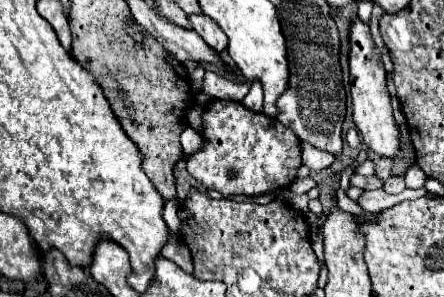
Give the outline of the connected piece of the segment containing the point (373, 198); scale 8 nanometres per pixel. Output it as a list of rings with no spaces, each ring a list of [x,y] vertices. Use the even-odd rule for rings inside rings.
[[[425,187],[420,189],[405,189],[400,194],[388,194],[383,189],[376,189],[363,192],[357,203],[365,212],[377,214],[388,209],[403,200],[416,200],[427,195]]]

